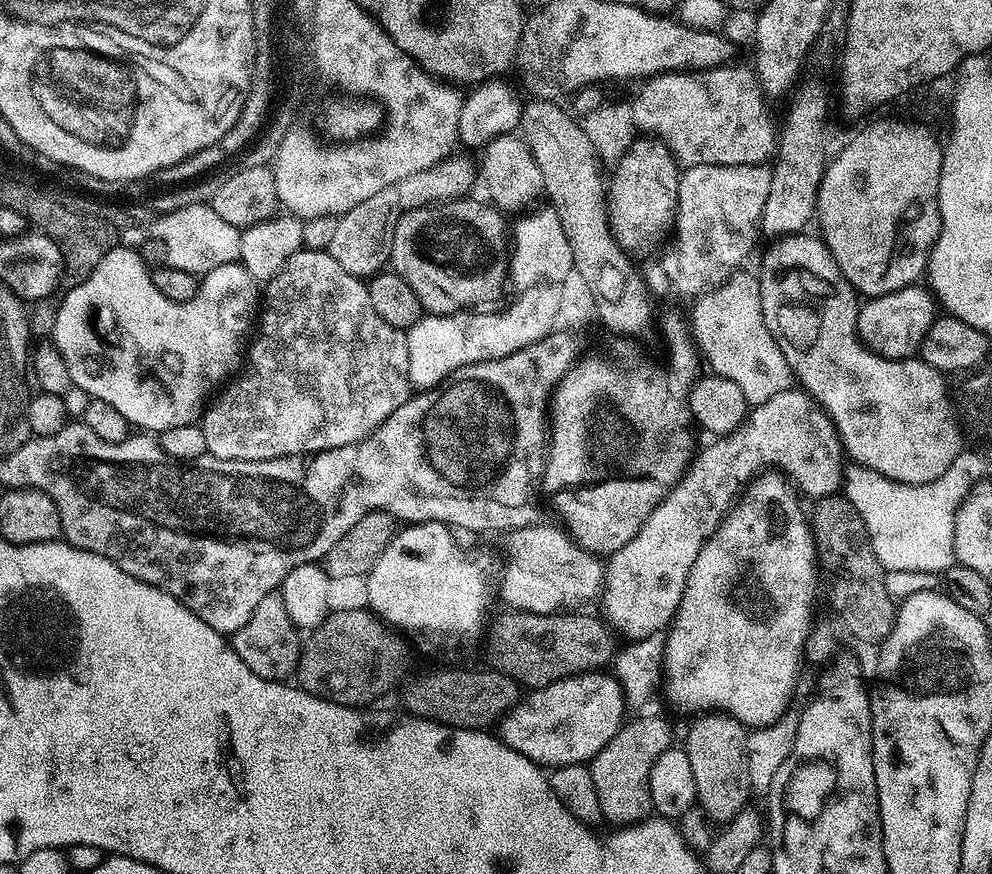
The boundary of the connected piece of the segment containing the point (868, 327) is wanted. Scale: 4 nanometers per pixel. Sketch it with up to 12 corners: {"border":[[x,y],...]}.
{"border":[[909,286],[859,305],[856,334],[887,360],[919,353],[938,304]]}

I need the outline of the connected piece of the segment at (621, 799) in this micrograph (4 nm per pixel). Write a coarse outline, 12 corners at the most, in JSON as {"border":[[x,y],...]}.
{"border":[[656,716],[629,719],[590,761],[612,826],[653,811],[650,770],[673,747]]}

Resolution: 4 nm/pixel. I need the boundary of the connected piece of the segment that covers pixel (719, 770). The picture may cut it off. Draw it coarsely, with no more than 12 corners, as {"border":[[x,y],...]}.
{"border":[[701,715],[682,744],[696,804],[727,825],[753,795],[749,729]]}

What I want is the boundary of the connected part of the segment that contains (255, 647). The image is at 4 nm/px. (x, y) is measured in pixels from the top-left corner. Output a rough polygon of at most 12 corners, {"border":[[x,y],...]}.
{"border":[[279,591],[266,594],[231,633],[258,678],[284,682],[302,636]]}

